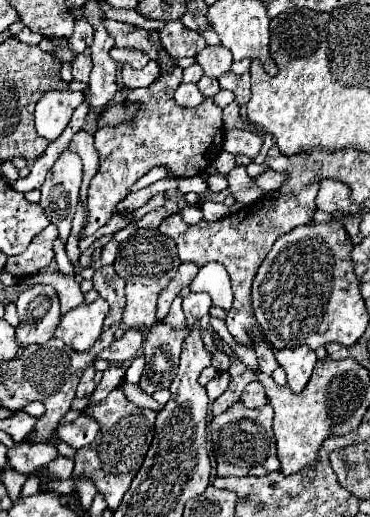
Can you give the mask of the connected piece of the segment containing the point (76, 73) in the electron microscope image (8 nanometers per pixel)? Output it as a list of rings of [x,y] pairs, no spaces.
[[[87,48],[85,52],[77,54],[77,58],[73,60],[73,78],[77,82],[87,82],[89,72],[91,72],[91,50]]]

